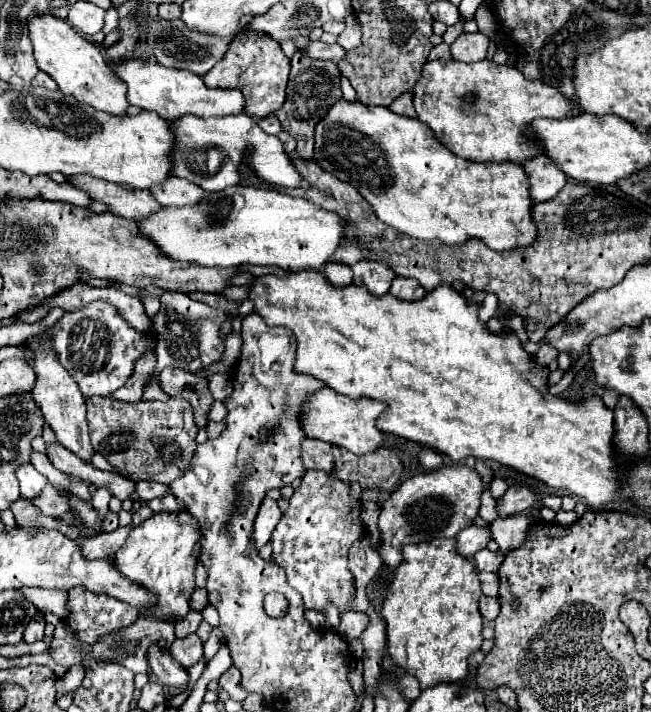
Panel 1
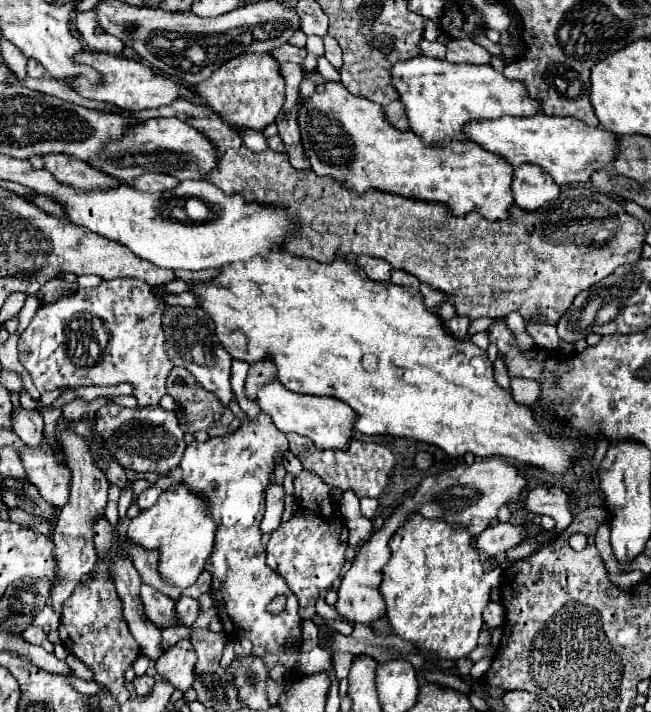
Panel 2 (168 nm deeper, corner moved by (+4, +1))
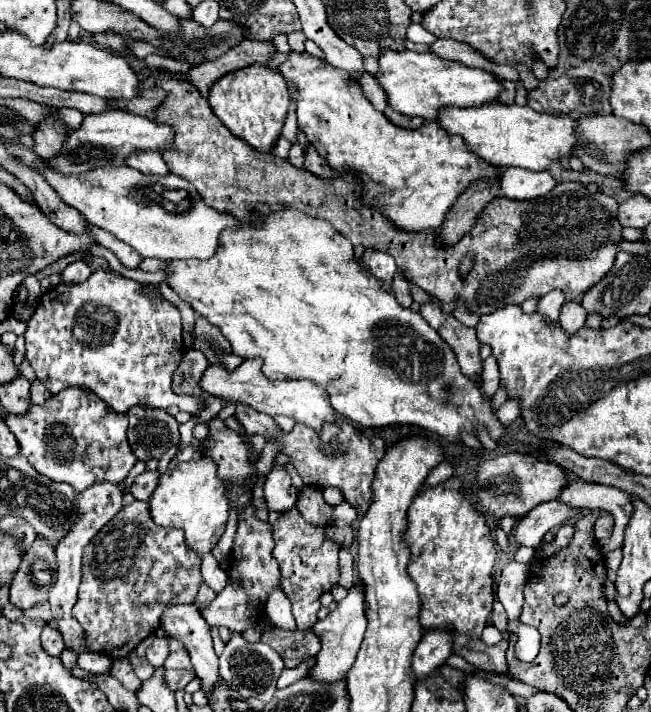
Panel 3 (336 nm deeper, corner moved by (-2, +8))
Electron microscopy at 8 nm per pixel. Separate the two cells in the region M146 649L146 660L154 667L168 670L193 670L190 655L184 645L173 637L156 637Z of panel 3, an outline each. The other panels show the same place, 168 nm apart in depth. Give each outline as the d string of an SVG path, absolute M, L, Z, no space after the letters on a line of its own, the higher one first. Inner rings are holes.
M156 637L152 645L146 649L146 660L154 667L163 667L169 654L169 642L167 637Z
M173 637L168 638L169 642L169 654L168 658L165 659L164 669L168 670L193 670L193 666L190 660L190 655L184 645L174 639Z

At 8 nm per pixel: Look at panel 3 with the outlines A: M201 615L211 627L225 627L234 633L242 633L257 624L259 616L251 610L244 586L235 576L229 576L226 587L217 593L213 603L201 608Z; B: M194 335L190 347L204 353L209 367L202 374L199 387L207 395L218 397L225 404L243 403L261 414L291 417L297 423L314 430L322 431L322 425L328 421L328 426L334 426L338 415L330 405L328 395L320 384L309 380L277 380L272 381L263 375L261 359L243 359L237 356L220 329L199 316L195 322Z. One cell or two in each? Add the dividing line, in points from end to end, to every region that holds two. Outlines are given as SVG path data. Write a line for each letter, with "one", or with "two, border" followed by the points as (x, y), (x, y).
A: one
B: two, border (243, 359), (232, 370), (229, 370), (223, 364), (209, 365)

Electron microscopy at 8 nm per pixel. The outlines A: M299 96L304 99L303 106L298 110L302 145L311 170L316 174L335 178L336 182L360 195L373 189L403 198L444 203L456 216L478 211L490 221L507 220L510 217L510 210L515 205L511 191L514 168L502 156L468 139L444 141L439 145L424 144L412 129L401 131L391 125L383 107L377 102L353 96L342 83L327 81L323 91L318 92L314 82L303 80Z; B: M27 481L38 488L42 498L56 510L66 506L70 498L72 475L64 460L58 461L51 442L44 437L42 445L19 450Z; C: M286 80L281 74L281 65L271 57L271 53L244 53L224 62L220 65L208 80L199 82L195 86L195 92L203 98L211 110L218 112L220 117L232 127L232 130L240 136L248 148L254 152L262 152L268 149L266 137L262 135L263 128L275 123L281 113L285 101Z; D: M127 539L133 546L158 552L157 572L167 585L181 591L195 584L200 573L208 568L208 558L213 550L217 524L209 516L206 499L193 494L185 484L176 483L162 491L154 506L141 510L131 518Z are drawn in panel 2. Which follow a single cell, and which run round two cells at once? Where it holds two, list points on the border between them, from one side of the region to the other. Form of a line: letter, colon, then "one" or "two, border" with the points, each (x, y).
A: one
B: one
C: two, border (231, 126), (238, 125), (260, 131)
D: one

